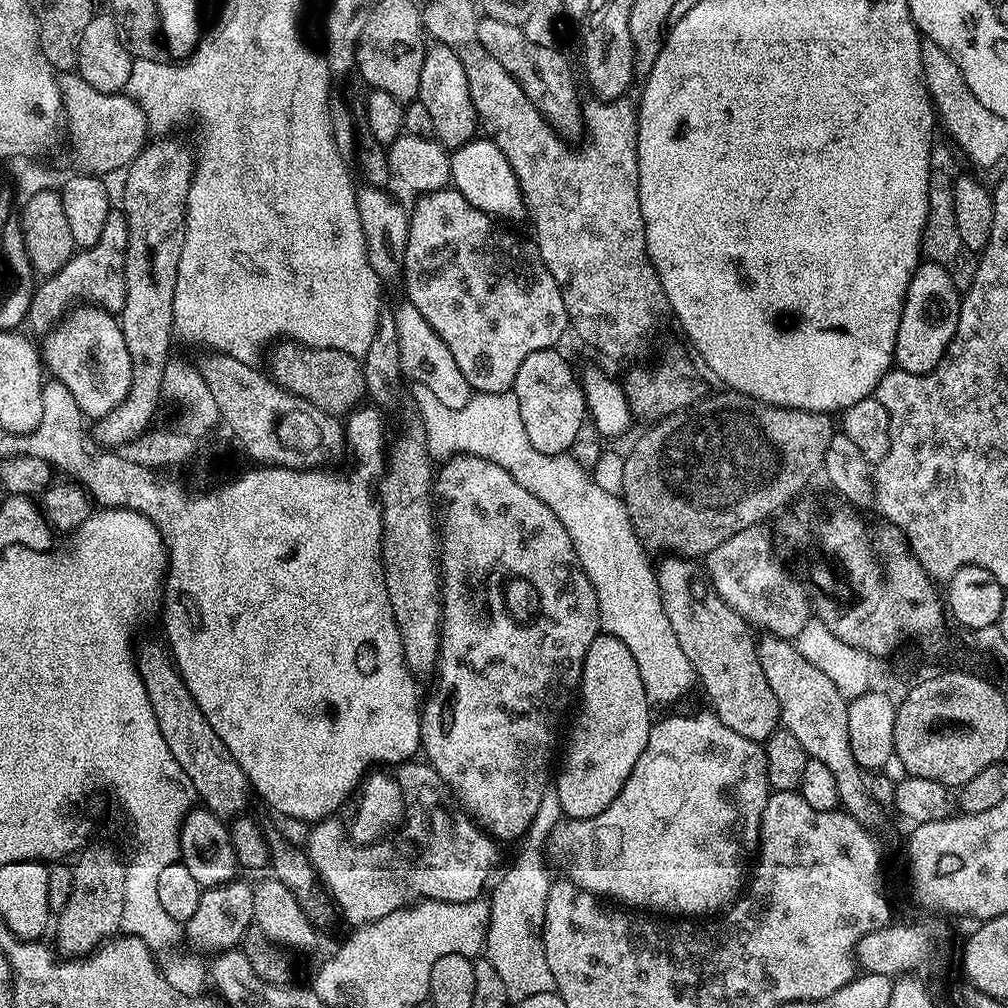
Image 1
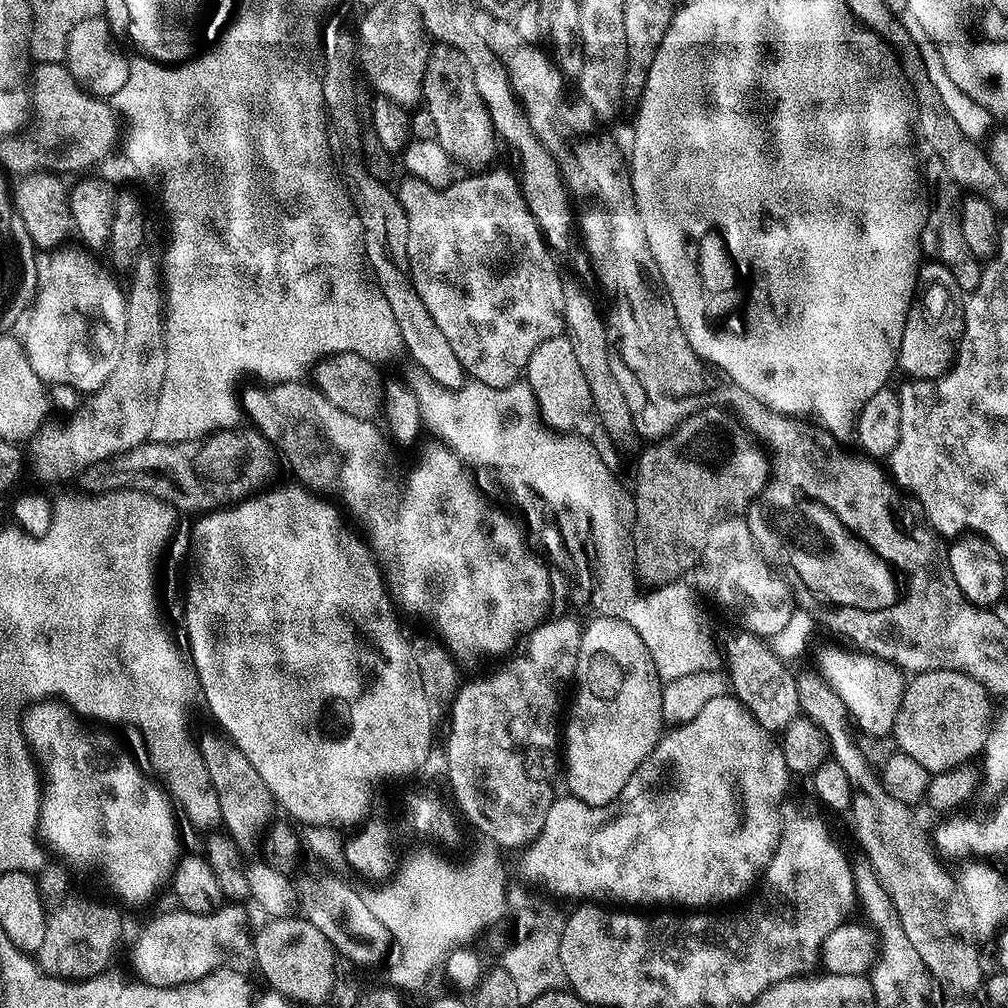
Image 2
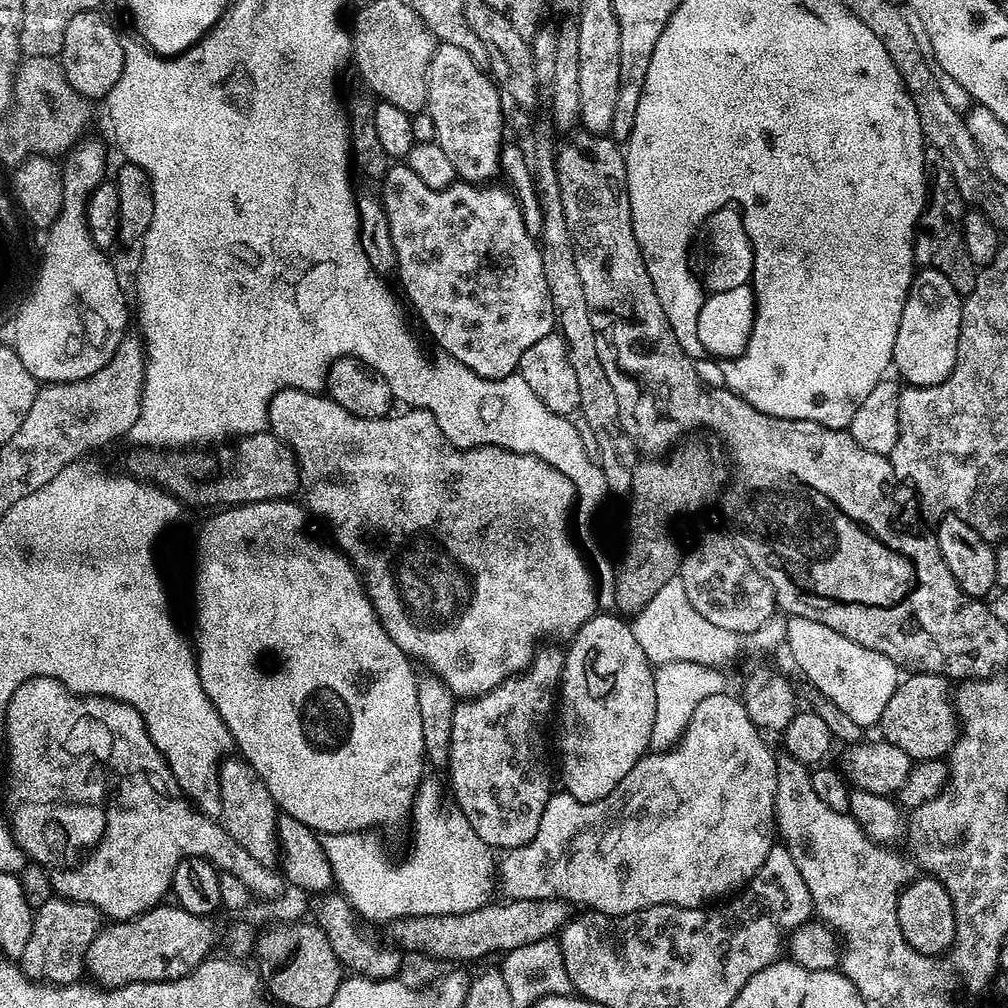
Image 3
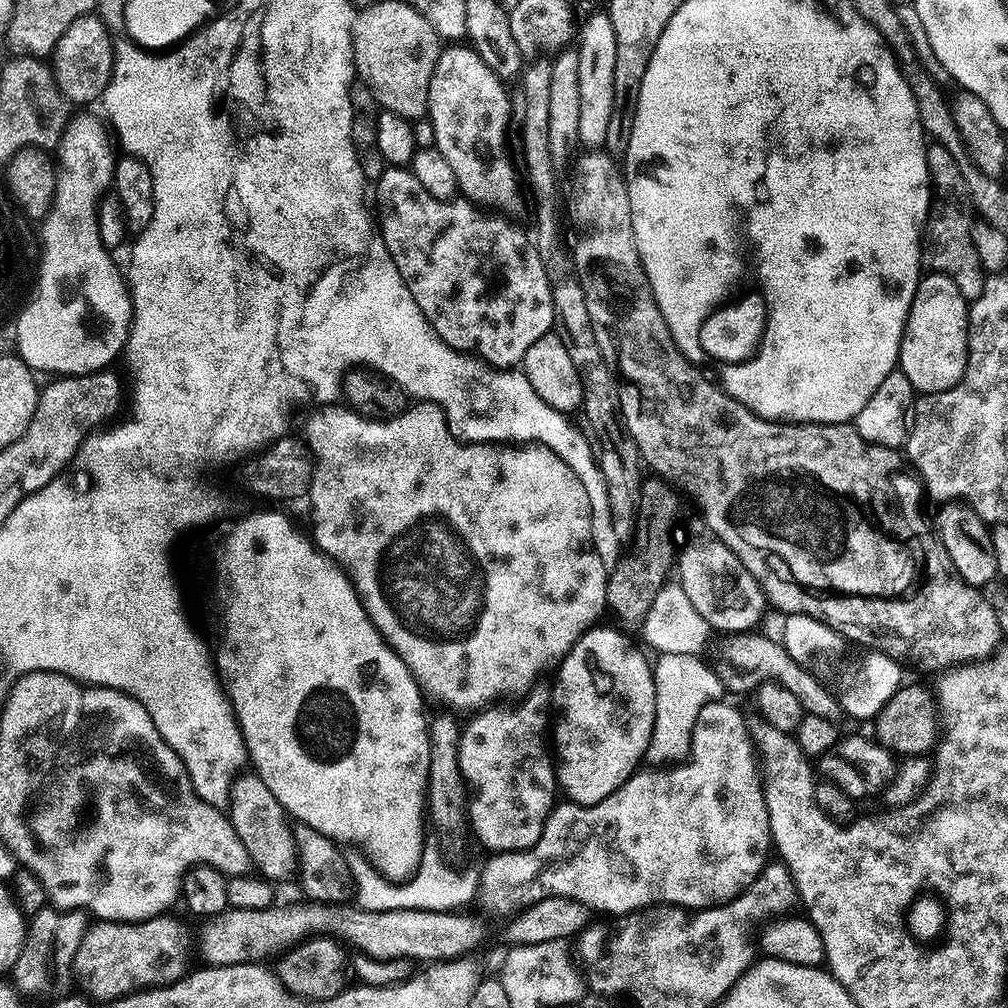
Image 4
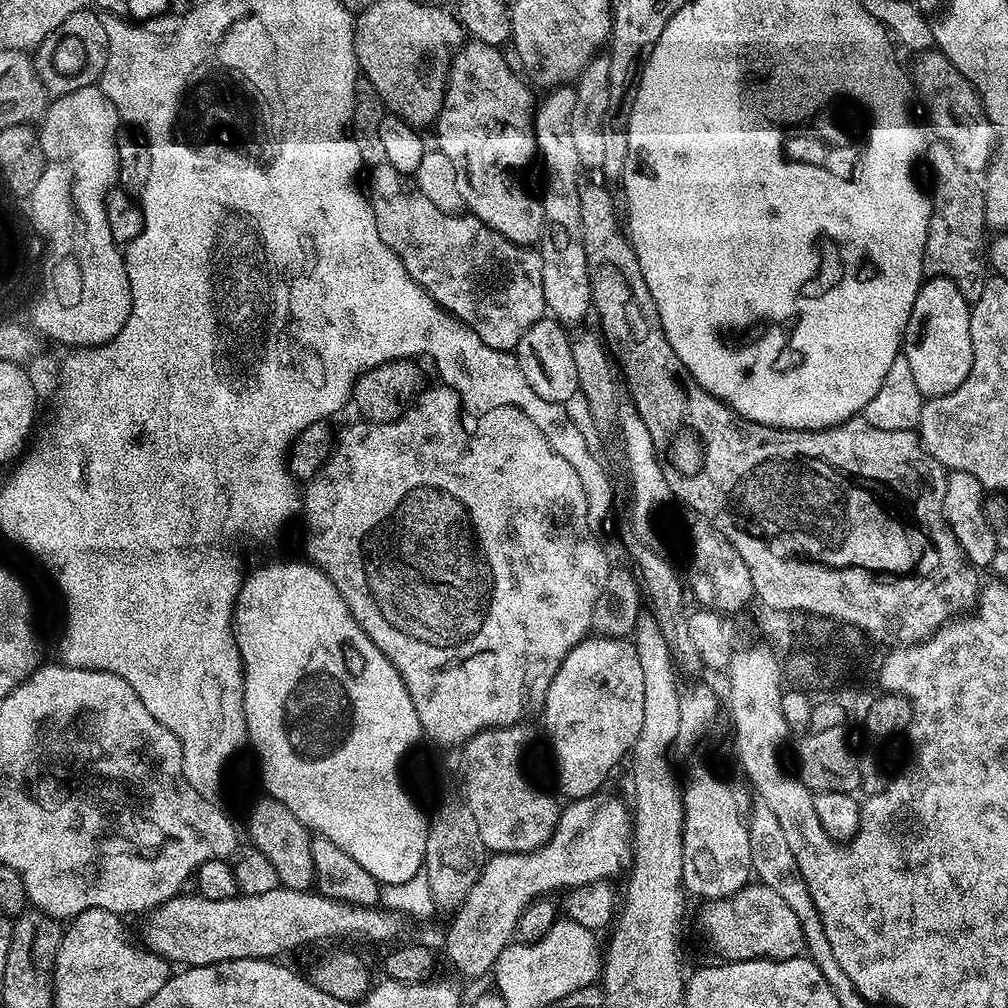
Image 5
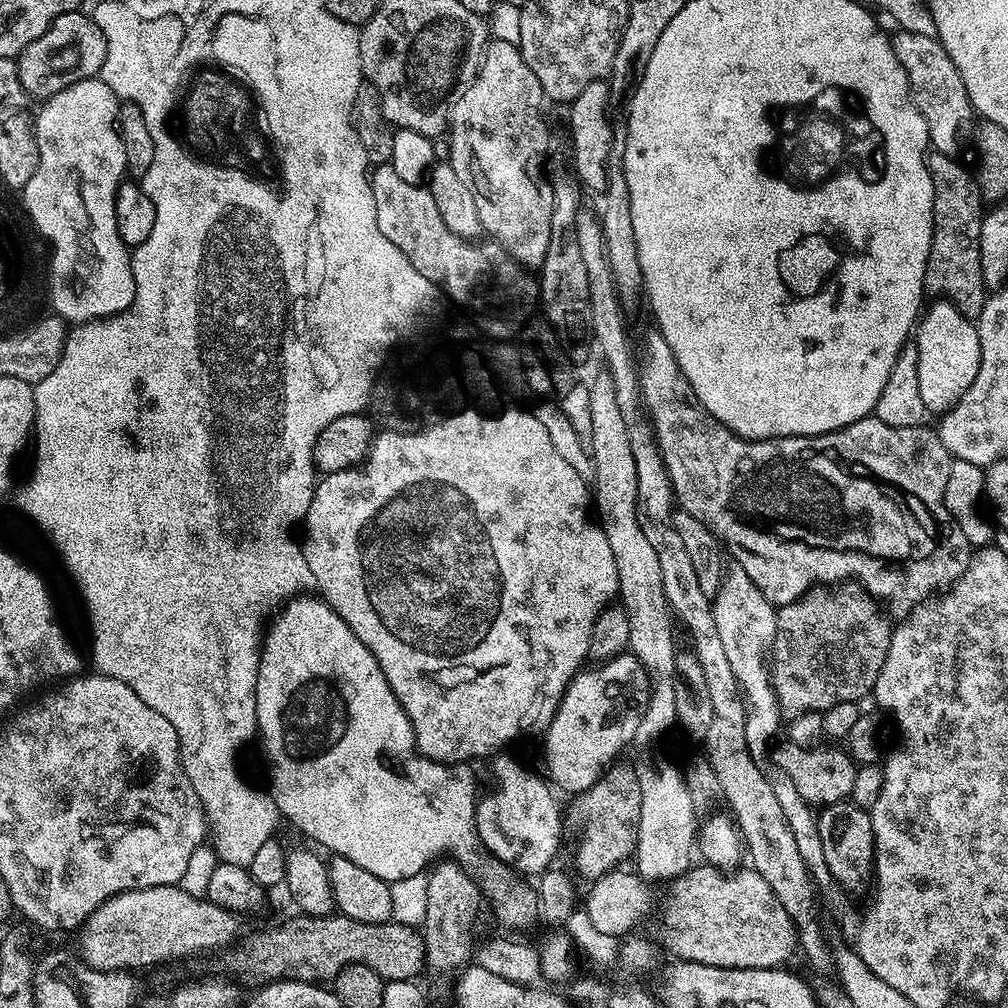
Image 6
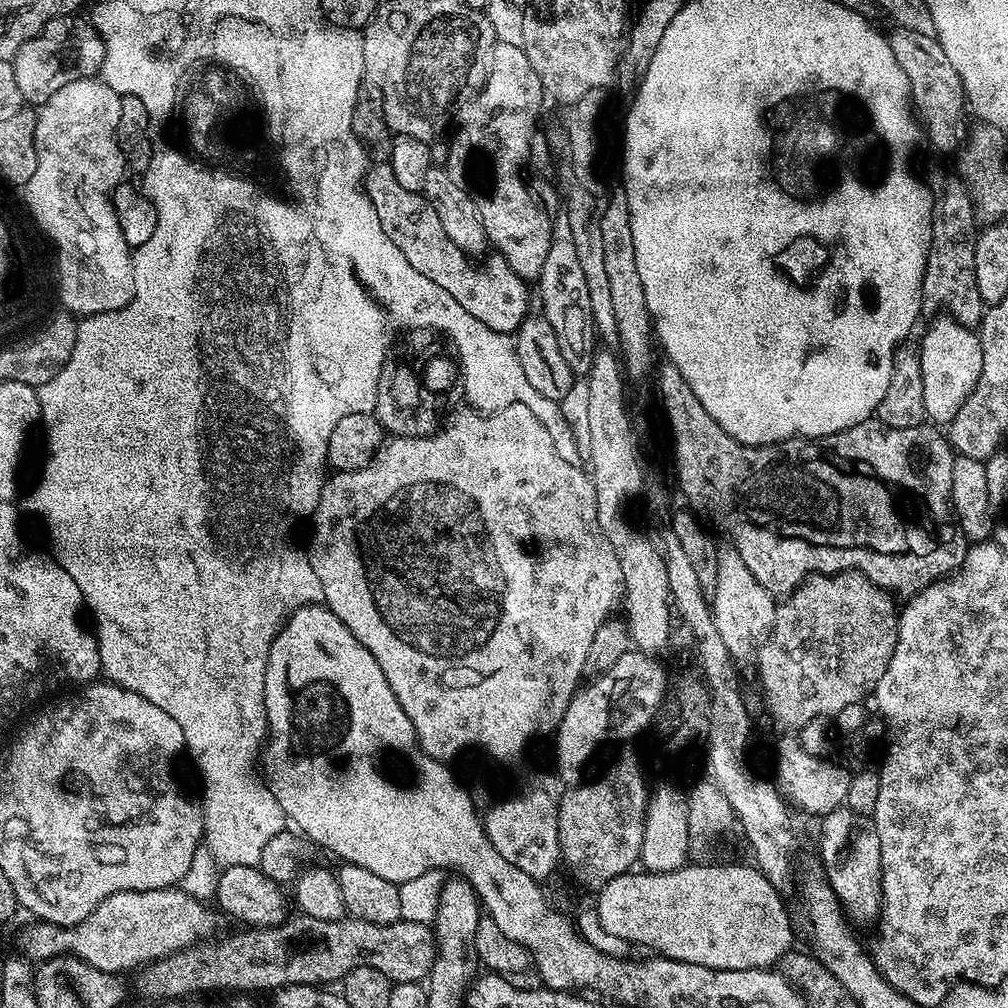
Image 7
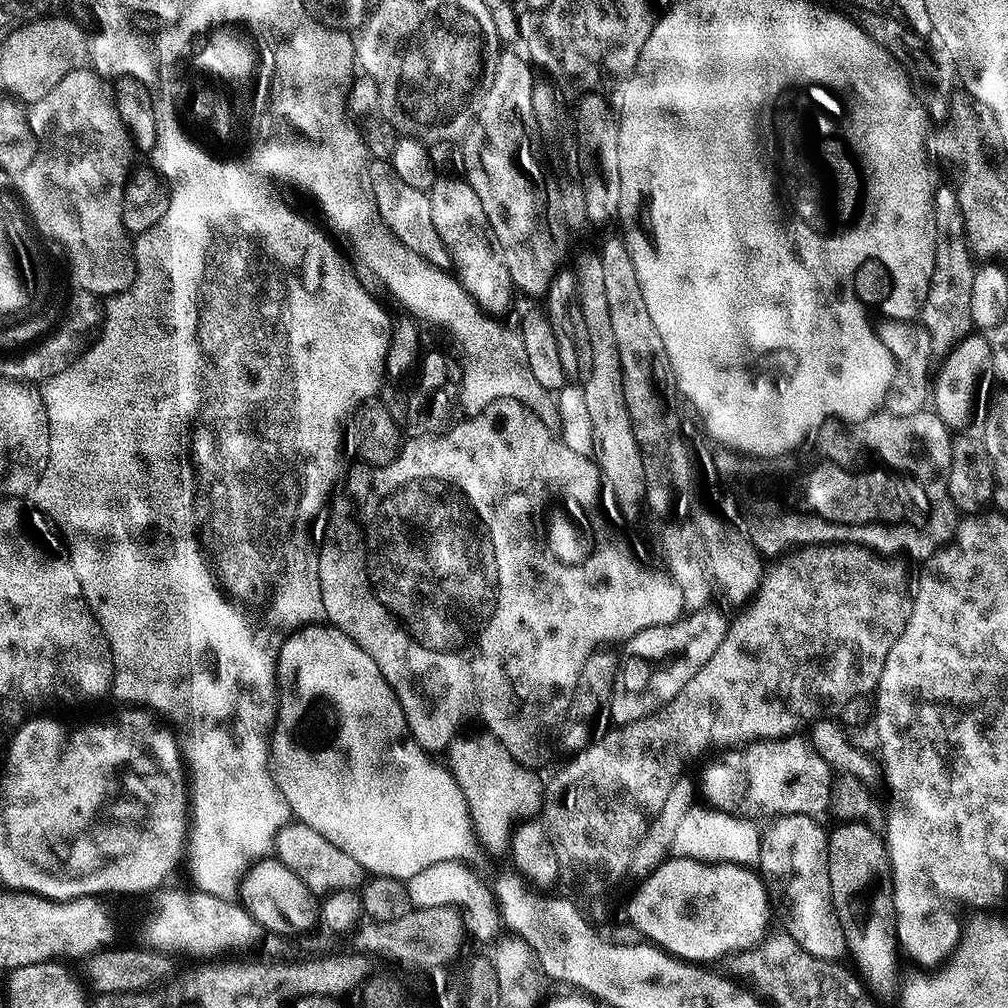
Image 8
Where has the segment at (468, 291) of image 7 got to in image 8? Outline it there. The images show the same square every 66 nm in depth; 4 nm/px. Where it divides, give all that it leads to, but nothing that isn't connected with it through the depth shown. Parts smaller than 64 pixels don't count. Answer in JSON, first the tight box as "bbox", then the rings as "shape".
{"bbox":[368,160,453,270],"shape":[[[372,160],[369,163],[368,186],[374,194],[374,202],[378,206],[382,222],[394,233],[398,242],[402,242],[402,246],[406,246],[436,268],[448,270],[453,267],[452,255],[446,250],[442,238],[438,238],[438,229],[434,227],[428,192],[414,190],[414,186],[406,186],[406,182],[402,182],[402,178],[394,174],[392,165],[387,160]]]}

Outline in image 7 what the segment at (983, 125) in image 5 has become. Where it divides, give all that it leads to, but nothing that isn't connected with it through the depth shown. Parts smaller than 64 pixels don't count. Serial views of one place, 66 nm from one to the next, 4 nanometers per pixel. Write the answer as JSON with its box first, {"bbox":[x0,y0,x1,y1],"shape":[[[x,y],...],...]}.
{"bbox":[888,27,970,153],"shape":[[[897,27],[895,31],[896,33],[888,36],[888,44],[894,50],[894,58],[898,58],[898,66],[902,66],[908,79],[915,111],[926,125],[927,143],[929,140],[940,152],[959,153],[968,139],[970,124],[964,121],[966,97],[958,70],[954,70],[954,62],[946,58],[946,50],[942,50],[935,35],[901,27]]]}

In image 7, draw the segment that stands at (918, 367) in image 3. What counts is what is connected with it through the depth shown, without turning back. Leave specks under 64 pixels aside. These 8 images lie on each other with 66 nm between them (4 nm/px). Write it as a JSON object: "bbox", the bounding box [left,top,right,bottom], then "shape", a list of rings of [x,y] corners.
{"bbox":[919,319,982,426],"shape":[[[951,319],[936,320],[924,332],[924,341],[919,341],[920,361],[922,362],[922,398],[926,401],[926,417],[933,425],[947,426],[962,410],[970,394],[978,386],[982,374],[982,346],[980,337],[973,329],[953,322]]]}

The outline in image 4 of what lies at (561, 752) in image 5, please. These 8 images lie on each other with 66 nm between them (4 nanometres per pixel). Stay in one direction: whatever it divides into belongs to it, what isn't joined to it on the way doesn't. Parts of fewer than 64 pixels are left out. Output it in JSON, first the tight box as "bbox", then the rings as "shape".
{"bbox":[554,626,656,804],"shape":[[[593,626],[581,636],[568,655],[560,661],[556,676],[556,708],[560,711],[560,717],[555,717],[554,732],[556,728],[556,748],[554,744],[554,756],[558,763],[555,765],[556,778],[558,788],[561,793],[564,792],[569,801],[573,804],[597,804],[602,802],[602,798],[606,798],[610,794],[614,794],[614,790],[618,790],[625,782],[632,777],[633,772],[641,767],[644,760],[644,752],[648,745],[652,743],[652,727],[654,726],[654,718],[656,717],[656,687],[654,686],[654,678],[652,677],[653,665],[647,660],[630,641],[624,640],[625,633],[612,628],[600,628],[601,626]]]}

